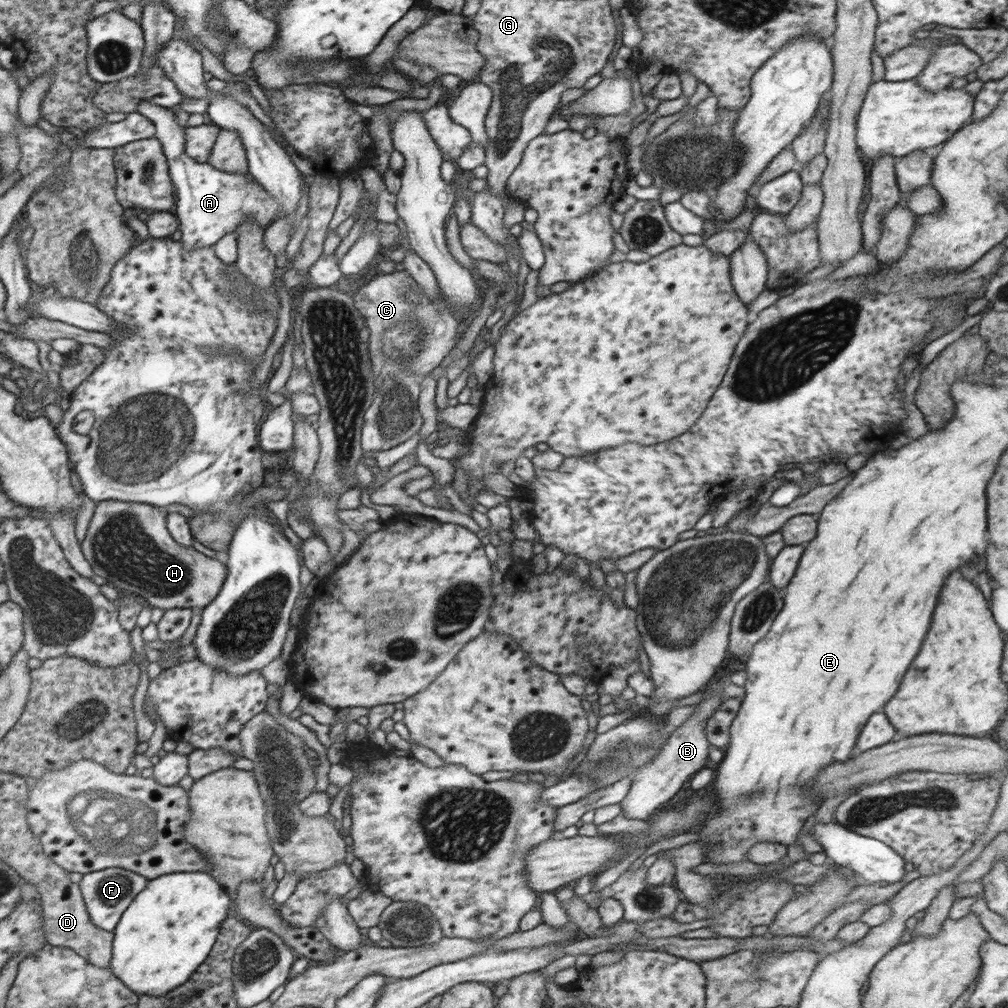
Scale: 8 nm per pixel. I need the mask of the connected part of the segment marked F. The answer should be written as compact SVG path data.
M118 867L89 872L80 880L79 887L90 920L102 930L113 932L127 906L134 897L148 884L145 875Z

